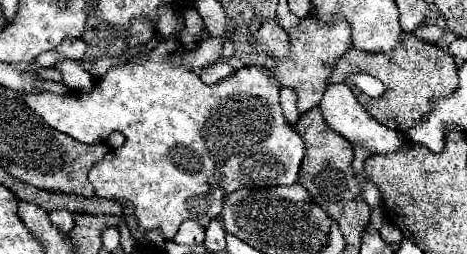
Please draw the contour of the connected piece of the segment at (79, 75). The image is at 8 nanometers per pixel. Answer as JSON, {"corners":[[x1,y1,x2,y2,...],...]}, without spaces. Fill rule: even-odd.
{"corners":[[61,60,57,64,57,68,61,70,63,74,63,82,71,88,71,90,77,90,77,92,83,92,85,86,89,88,91,86,91,74,87,74,79,62,73,62,73,60]]}

